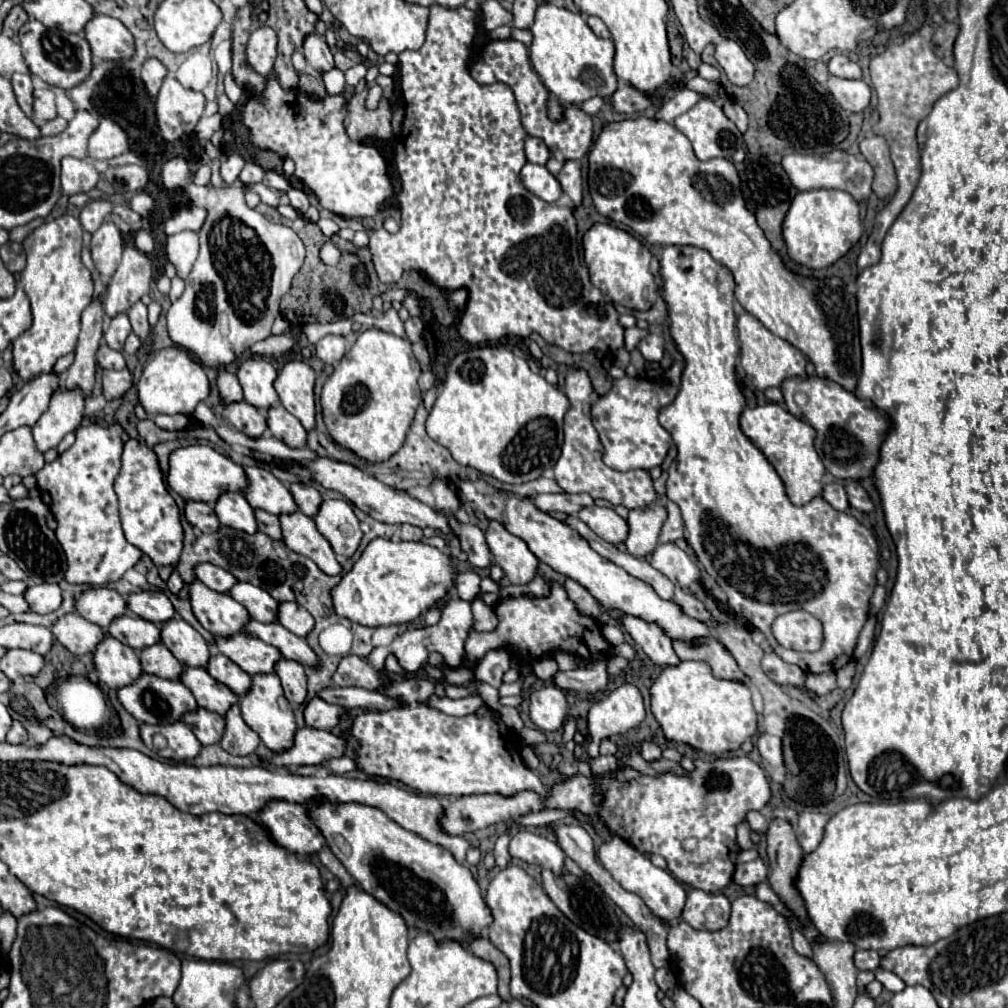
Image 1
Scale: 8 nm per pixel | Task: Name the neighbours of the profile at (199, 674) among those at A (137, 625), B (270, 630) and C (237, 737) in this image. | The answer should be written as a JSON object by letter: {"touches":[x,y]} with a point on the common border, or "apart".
{"A":"apart","B":"apart","C":{"touches":[229,707]}}

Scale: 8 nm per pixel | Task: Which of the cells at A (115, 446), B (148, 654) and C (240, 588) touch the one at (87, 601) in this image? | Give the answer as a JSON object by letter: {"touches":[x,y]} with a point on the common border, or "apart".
{"A":{"touches":[97,585]},"B":"apart","C":"apart"}

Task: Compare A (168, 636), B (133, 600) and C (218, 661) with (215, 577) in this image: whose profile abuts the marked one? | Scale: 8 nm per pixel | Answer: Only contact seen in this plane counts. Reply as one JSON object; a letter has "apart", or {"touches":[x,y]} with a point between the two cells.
{"A":"apart","B":"apart","C":"apart"}

